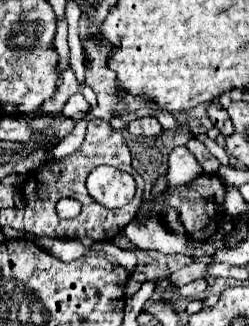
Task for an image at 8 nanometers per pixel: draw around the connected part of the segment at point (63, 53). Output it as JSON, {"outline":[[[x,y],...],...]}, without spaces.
{"outline":[[[58,21],[58,31],[56,31],[56,39],[54,39],[52,47],[56,49],[56,53],[60,57],[60,65],[58,65],[60,71],[64,71],[68,67],[68,41],[66,41],[66,37],[68,37],[68,25],[66,25],[66,21]]]}

